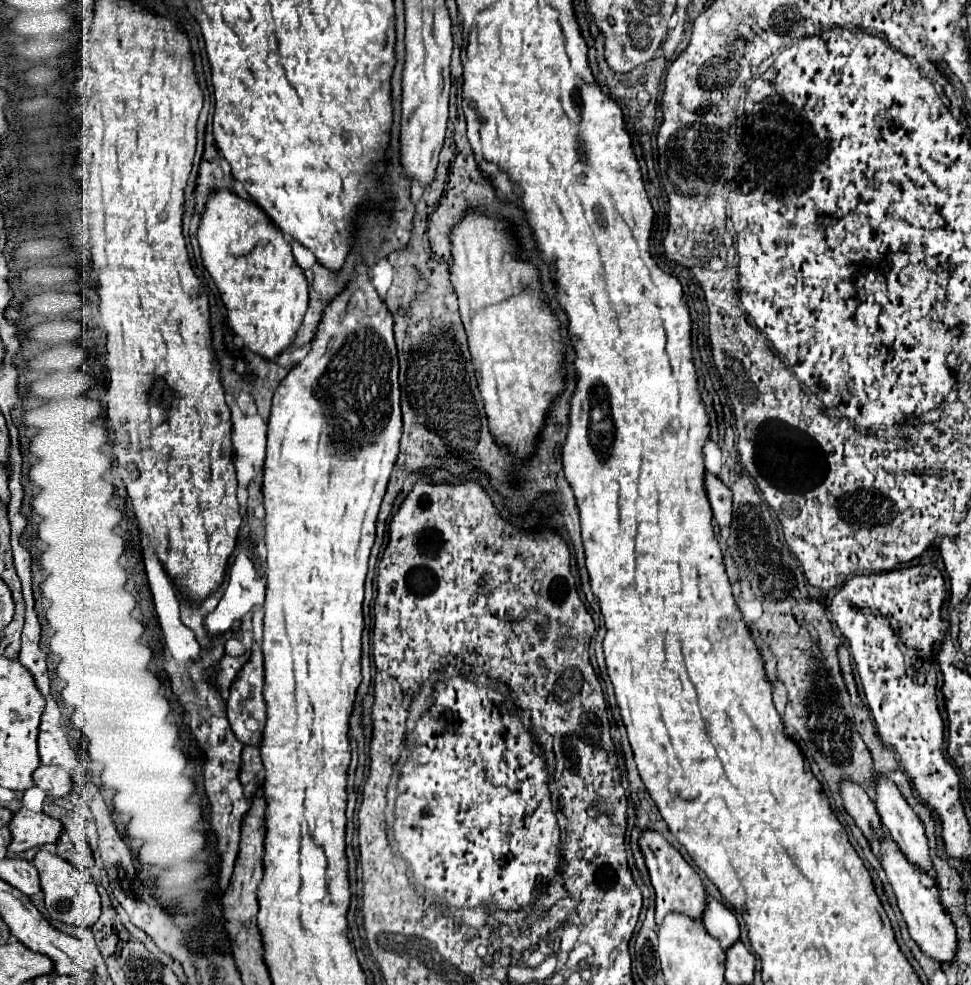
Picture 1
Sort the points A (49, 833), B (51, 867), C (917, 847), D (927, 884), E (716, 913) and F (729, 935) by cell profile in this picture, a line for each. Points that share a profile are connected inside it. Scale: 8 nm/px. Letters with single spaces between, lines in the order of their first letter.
A
B
C
D
E F

